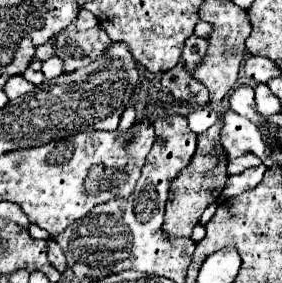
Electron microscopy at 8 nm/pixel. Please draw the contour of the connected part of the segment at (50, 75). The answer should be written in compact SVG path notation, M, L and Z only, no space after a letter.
M52 57L52 59L44 61L44 65L42 65L42 73L44 73L44 79L46 79L46 81L58 77L58 75L62 73L62 61L60 61L58 57Z

